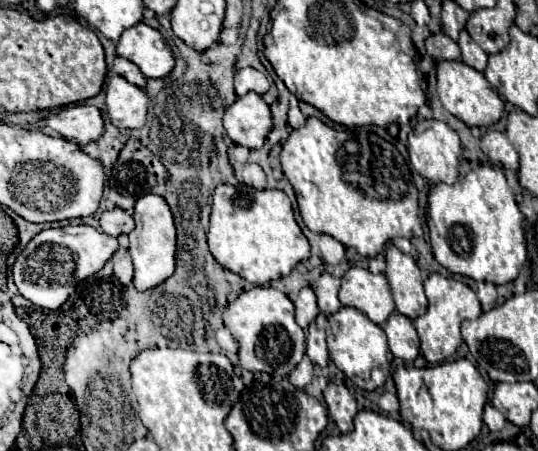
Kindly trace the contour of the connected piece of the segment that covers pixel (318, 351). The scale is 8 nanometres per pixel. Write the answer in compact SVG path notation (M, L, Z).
M319 314L317 320L309 326L307 352L305 352L311 358L311 362L321 368L325 368L329 362L329 354L327 354L327 346L325 346L325 326L327 326L327 320L323 314Z

